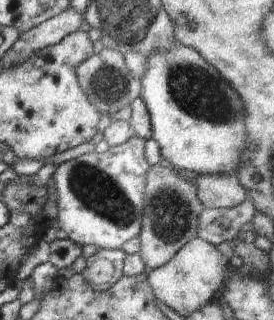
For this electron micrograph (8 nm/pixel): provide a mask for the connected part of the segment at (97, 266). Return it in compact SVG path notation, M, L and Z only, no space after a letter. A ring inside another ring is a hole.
M99 249L96 254L86 258L82 271L86 281L111 282L113 284L124 274L126 253L122 249Z

